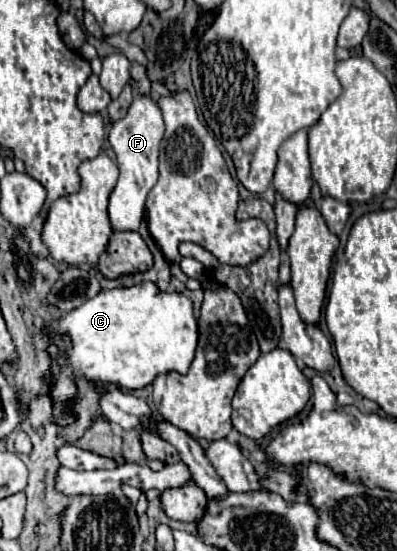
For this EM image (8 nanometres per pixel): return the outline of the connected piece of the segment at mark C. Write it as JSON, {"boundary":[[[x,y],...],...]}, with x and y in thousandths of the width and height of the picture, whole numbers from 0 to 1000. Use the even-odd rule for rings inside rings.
{"boundary":[[[378,510],[338,517],[338,521],[307,521],[307,525],[277,525],[277,528],[252,528],[242,539],[202,554],[196,561],[181,561],[161,568],[151,579],[126,583],[126,590],[111,590],[111,608],[126,615],[116,626],[116,641],[126,648],[126,724],[131,724],[131,757],[141,771],[181,771],[196,757],[171,742],[171,728],[196,724],[196,706],[191,706],[191,681],[207,681],[217,691],[252,699],[252,695],[277,695],[292,702],[312,702],[327,710],[358,706],[388,691],[403,677],[418,673],[448,673],[469,677],[494,637],[499,623],[499,590],[494,575],[484,568],[484,546],[463,539],[458,532],[413,532],[398,528],[398,521]],[[161,612],[176,615],[176,626],[161,626]],[[136,615],[151,615],[141,623]]]}

